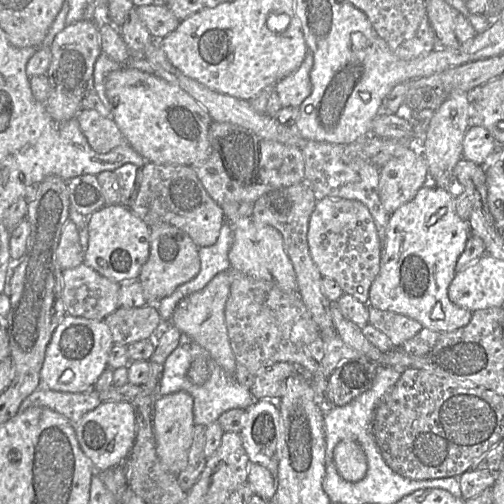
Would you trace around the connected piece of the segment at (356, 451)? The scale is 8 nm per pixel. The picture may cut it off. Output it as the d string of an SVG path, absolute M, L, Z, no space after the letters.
M340 441L333 450L333 459L338 473L346 481L357 482L366 475L365 453L354 441Z

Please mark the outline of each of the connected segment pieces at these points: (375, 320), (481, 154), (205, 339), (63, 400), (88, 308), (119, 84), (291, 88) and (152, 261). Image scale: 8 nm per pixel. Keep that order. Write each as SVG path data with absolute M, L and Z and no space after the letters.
M368 305L369 323L383 332L394 347L401 345L417 334L423 326L417 320L406 315L380 310Z
M471 125L464 135L463 157L485 168L498 146L499 144L487 128Z
M229 270L215 275L203 289L186 296L177 304L171 317L171 324L180 333L186 334L207 350L228 374L234 375L237 362L230 346L225 323L225 305L230 294L230 284Z
M38 388L22 401L18 411L20 413L35 406L46 407L62 414L75 426L86 413L95 409L101 402L98 392L94 389L71 393Z
M84 262L79 266L62 270L62 299L67 315L101 321L118 306L120 285L100 275Z
M125 67L106 76L105 93L112 120L127 143L147 162L192 166L209 156L208 131L212 119L194 98L177 85L154 74Z
M309 51L300 67L280 80L275 87L282 107L300 107L311 94L310 72L313 67L313 53Z
M159 224L150 229L149 256L138 276L148 304L156 304L171 295L178 286L193 279L199 270L198 247L185 232L170 224Z

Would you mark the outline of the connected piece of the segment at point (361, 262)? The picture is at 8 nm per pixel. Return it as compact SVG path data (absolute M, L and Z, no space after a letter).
M339 197L317 199L309 220L307 240L321 275L335 280L344 293L368 304L371 284L380 269L382 247L367 206L358 200Z

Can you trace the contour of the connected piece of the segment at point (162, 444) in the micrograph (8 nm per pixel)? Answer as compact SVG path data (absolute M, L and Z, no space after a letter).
M185 391L158 396L153 405L153 433L156 452L165 470L177 475L188 464L188 450L191 445L193 421L193 398Z

